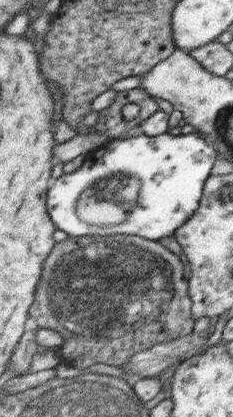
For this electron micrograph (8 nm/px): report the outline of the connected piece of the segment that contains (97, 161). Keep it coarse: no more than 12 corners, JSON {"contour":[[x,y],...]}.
{"contour":[[132,132],[48,189],[68,237],[169,237],[214,148]]}

